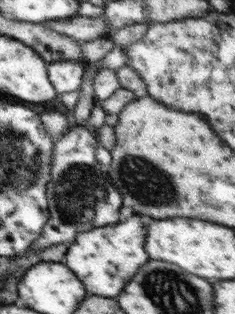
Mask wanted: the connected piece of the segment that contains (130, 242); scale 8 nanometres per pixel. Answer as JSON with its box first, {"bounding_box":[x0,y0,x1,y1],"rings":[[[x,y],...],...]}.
{"bounding_box":[64,215,148,297],"rings":[[[134,215],[124,223],[78,233],[66,251],[64,265],[84,283],[88,293],[100,297],[116,297],[128,279],[132,279],[132,275],[148,261],[148,255],[144,251],[144,231],[144,219]]]}

